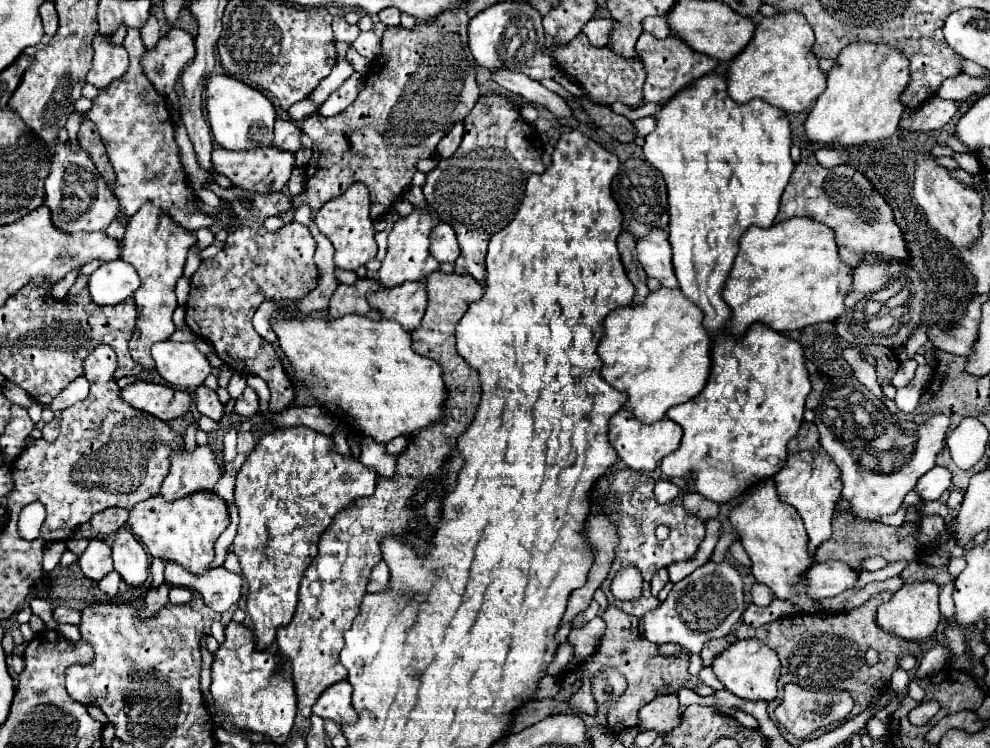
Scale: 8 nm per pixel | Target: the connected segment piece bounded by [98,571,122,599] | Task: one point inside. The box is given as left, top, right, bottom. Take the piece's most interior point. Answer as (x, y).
(110, 584)

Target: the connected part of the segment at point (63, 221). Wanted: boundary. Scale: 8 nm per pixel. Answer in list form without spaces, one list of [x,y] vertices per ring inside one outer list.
[[[58,143],[46,179],[46,199],[44,205],[50,209],[50,217],[56,229],[66,233],[78,231],[106,231],[108,225],[118,217],[118,199],[108,189],[100,173],[90,161],[90,155],[84,149],[72,151],[68,143]]]

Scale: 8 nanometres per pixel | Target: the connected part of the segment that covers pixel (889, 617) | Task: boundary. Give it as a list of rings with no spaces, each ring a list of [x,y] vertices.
[[[908,583],[908,585],[902,585],[902,589],[898,589],[888,603],[878,607],[876,621],[890,635],[896,635],[896,637],[906,639],[906,641],[922,641],[922,639],[930,637],[940,623],[938,593],[940,593],[940,589],[938,589],[936,583],[912,583],[912,585]]]

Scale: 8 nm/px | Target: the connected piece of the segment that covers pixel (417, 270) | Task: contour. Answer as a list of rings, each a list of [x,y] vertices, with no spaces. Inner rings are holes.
[[[414,207],[408,217],[400,217],[394,223],[392,231],[388,233],[388,253],[386,253],[386,259],[382,261],[380,271],[378,271],[378,277],[384,287],[394,287],[394,285],[400,285],[406,281],[422,281],[430,273],[438,271],[440,263],[428,253],[430,233],[438,223],[440,223],[440,219],[430,207],[426,207],[426,209]]]

